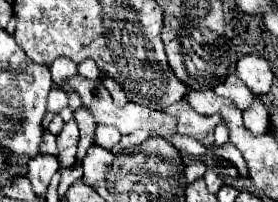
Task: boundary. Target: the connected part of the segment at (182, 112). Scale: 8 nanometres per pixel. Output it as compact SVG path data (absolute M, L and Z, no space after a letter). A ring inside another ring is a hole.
M178 101L162 111L170 113L172 117L178 119L178 133L180 135L188 135L198 141L204 141L216 129L216 125L221 123L220 115L215 114L212 117L198 115L186 101Z

